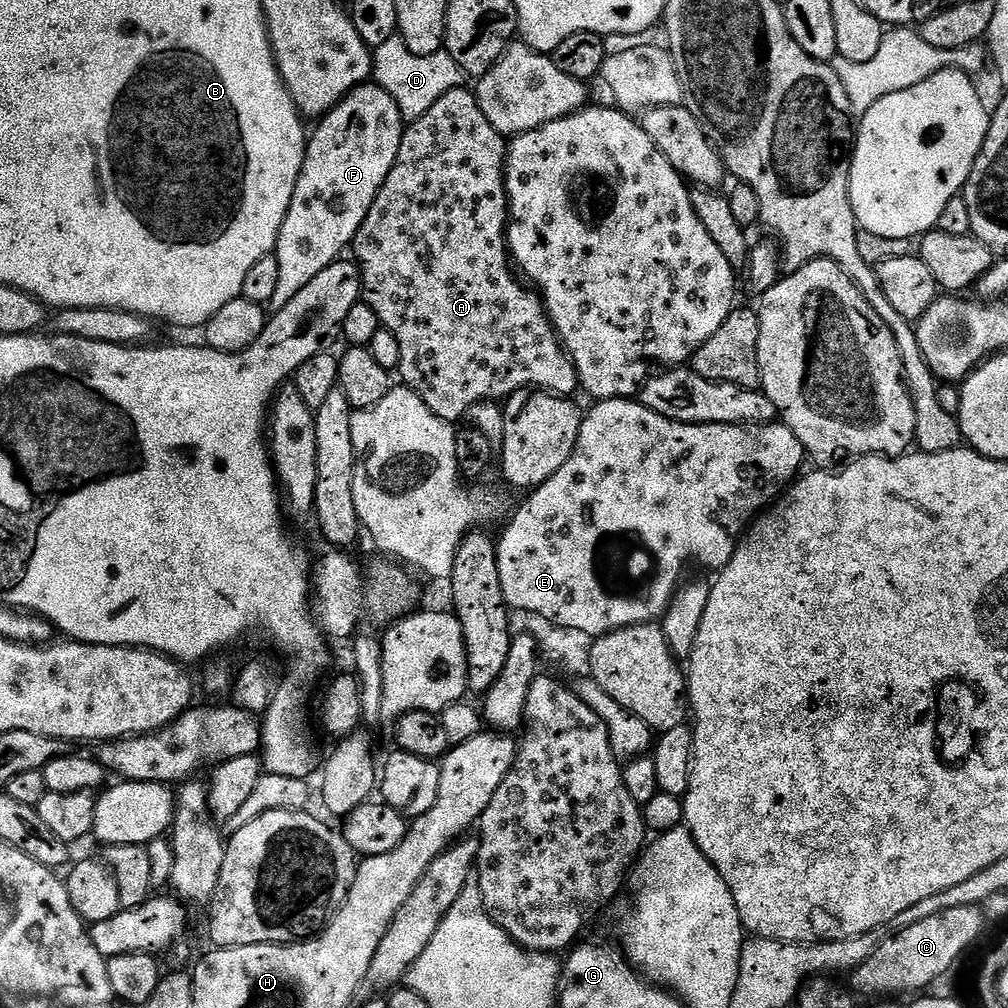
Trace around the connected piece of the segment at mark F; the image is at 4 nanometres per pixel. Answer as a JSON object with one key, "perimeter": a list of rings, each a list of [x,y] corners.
{"perimeter":[[[375,82],[361,84],[349,96],[345,96],[341,104],[333,106],[332,111],[317,124],[320,125],[317,126],[316,133],[307,137],[304,165],[294,186],[290,210],[278,234],[274,255],[278,258],[280,278],[271,303],[273,309],[286,306],[286,302],[290,302],[290,298],[294,298],[294,294],[298,294],[302,286],[314,282],[314,278],[318,278],[322,270],[341,259],[343,252],[340,251],[355,241],[366,214],[370,214],[370,206],[374,206],[374,198],[382,182],[386,182],[398,158],[398,146],[402,146],[406,127],[398,102],[394,102],[394,98]]]}

